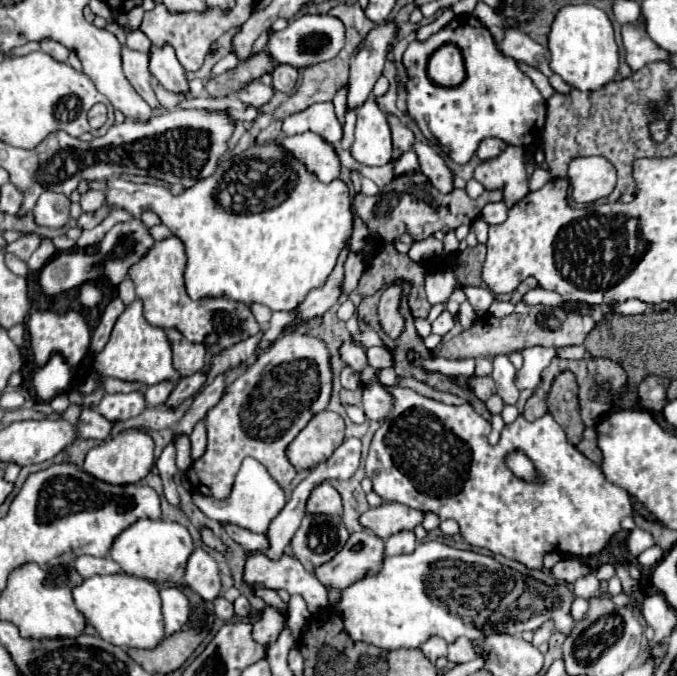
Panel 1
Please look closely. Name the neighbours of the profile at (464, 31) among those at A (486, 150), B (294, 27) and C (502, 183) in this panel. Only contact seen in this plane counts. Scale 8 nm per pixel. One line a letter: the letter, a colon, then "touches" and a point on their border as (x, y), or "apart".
A: touches (490, 137)
B: apart
C: touches (517, 145)

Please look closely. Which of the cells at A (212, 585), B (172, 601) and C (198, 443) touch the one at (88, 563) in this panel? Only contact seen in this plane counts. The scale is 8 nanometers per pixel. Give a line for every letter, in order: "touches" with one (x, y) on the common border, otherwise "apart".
A: apart
B: apart
C: apart

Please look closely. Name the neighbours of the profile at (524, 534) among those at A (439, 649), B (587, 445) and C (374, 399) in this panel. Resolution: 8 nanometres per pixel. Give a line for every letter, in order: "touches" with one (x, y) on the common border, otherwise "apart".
A: apart
B: touches (584, 455)
C: touches (392, 402)

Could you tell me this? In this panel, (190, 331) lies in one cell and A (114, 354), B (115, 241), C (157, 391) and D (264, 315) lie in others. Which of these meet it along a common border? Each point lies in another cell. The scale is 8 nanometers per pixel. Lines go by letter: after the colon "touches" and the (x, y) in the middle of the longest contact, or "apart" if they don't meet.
A: touches (146, 318)
B: touches (140, 259)
C: apart
D: touches (255, 317)

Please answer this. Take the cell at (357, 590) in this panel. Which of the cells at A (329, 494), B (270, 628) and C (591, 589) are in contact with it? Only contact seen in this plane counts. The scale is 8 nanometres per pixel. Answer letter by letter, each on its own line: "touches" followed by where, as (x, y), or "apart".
A: apart
B: apart
C: touches (572, 590)

